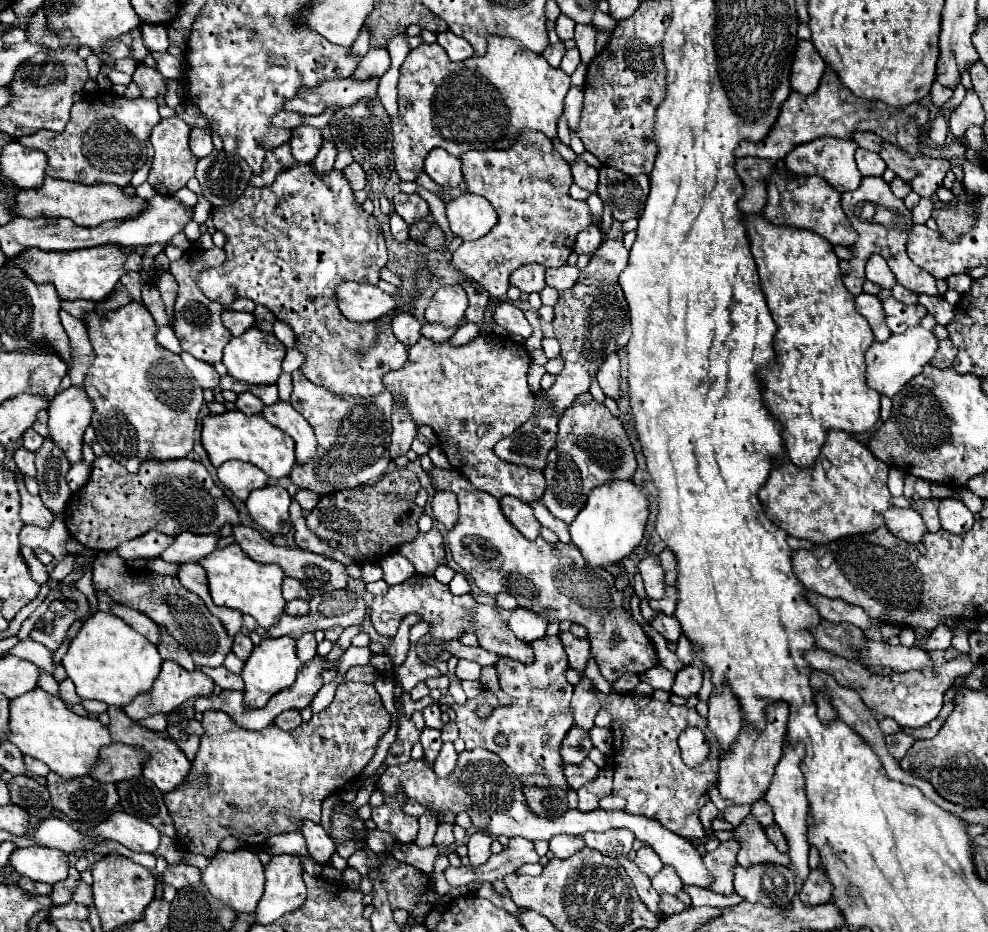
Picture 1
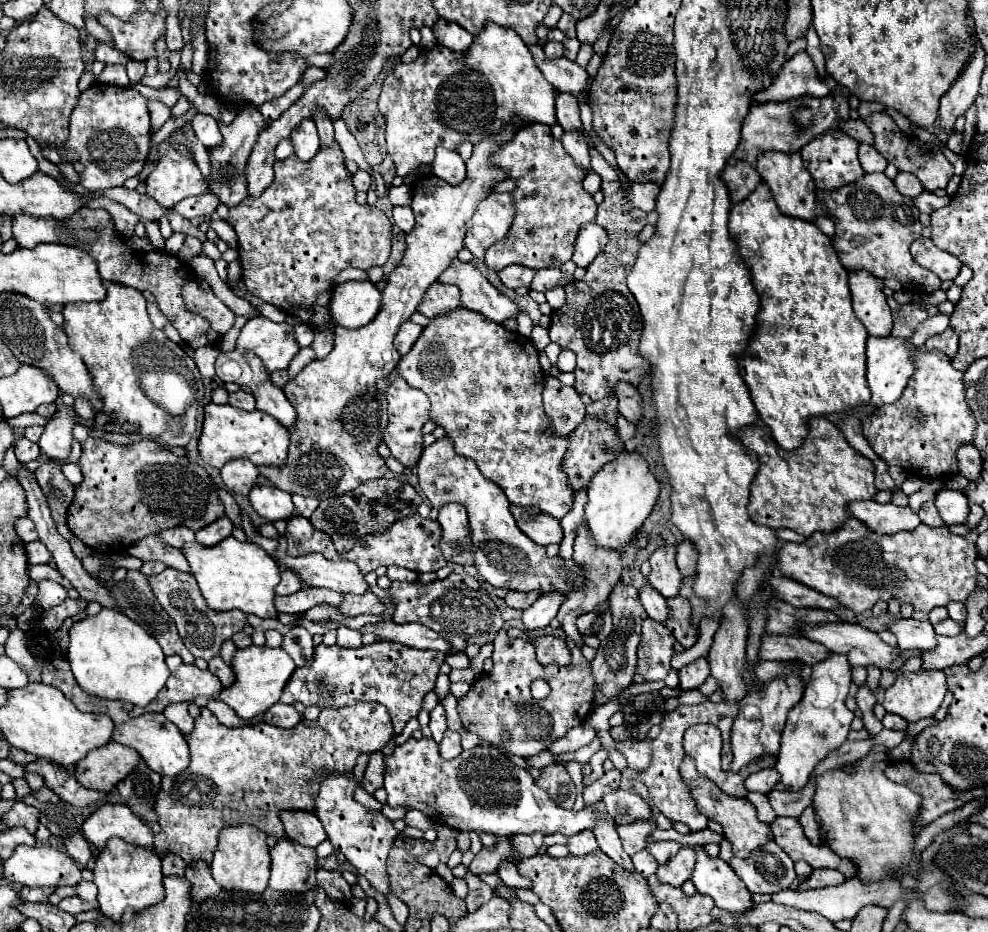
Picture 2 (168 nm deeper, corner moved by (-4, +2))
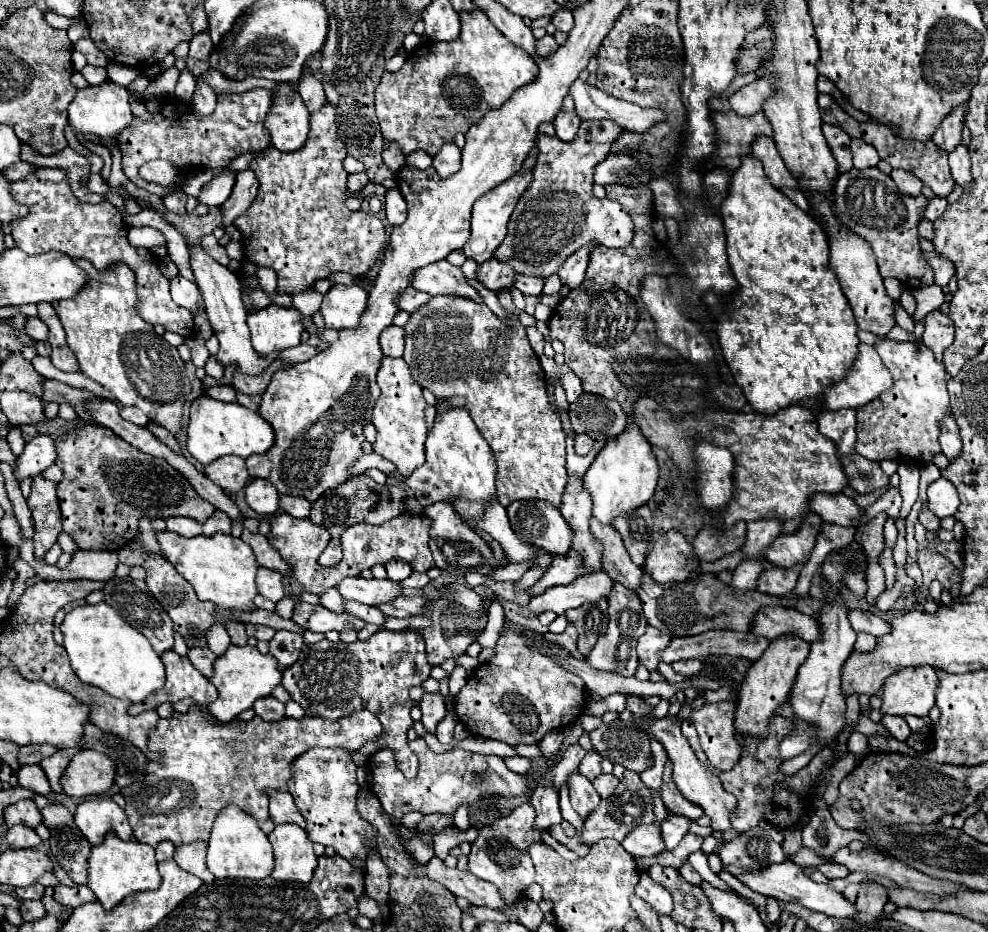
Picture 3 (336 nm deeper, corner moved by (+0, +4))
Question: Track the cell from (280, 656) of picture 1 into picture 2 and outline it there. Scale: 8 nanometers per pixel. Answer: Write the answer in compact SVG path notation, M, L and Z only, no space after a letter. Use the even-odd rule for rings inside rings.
M251 644L245 650L239 650L235 654L235 660L231 664L231 668L235 670L235 684L229 688L223 688L219 694L219 700L223 700L225 704L229 704L239 718L243 720L251 720L257 714L263 714L265 710L269 710L281 696L283 686L287 684L287 680L291 678L293 670L297 668L293 658L279 646L279 648L271 648L271 646L255 646Z

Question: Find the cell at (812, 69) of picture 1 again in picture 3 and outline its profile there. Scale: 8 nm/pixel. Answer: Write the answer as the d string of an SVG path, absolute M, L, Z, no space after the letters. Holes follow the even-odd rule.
M759 78L747 86L743 86L739 92L735 92L729 98L729 106L739 116L753 116L761 110L763 102L773 96L773 80L771 78Z

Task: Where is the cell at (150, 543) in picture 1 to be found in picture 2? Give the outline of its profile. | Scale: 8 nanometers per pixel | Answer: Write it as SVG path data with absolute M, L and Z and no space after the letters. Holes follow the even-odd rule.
M177 526L173 530L159 532L159 538L163 538L163 542L173 546L173 548L183 548L185 544L193 542L193 530L185 528L185 526Z

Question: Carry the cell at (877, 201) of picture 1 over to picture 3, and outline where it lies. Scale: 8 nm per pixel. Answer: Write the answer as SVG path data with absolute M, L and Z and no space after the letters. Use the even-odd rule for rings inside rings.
M853 168L841 174L835 182L833 192L833 212L845 226L849 226L849 230L857 232L871 244L883 278L897 278L911 290L933 284L933 270L929 262L921 256L917 232L917 224L921 222L923 210L929 202L925 196L913 198L901 194L893 184L891 176L883 174L879 168Z

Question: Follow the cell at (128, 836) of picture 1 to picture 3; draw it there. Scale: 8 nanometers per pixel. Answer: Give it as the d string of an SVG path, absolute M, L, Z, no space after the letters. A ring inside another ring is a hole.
M85 800L75 810L75 824L81 834L93 844L101 844L109 830L115 830L121 840L131 838L131 826L125 812L113 800Z

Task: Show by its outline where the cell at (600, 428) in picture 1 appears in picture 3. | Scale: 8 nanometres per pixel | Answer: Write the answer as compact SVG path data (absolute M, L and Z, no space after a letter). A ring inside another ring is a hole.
M577 434L575 436L575 452L579 456L585 456L591 448L593 448L593 440L589 436L585 436L585 434Z

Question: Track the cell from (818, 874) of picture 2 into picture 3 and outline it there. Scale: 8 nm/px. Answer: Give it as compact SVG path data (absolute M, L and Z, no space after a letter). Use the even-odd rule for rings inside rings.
M823 862L823 864L819 864L817 866L827 878L845 878L847 874L849 874L849 870L845 868L845 866L841 866L841 864L833 864L833 862Z

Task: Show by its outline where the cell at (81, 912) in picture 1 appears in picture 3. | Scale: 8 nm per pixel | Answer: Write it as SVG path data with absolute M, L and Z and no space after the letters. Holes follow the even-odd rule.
M57 884L55 886L55 900L63 906L71 906L71 908L77 908L81 904L87 904L87 902L93 902L95 896L93 892L87 888L87 886L65 886L65 884Z

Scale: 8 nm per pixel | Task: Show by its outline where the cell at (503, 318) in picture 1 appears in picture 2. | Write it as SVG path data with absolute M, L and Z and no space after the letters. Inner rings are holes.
M459 258L449 264L439 282L459 286L463 306L491 318L493 322L503 322L507 318L519 316L519 306L513 300L491 286L473 264L465 264Z

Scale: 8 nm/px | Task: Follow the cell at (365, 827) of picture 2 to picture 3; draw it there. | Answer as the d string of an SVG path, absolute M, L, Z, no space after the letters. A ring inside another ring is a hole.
M311 748L309 752L303 752L291 762L291 778L287 782L289 794L293 796L299 812L303 814L307 822L307 836L311 842L319 842L323 846L333 846L335 852L343 858L349 858L353 866L365 866L365 840L369 840L375 846L375 832L369 828L369 822L365 822L361 816L357 816L355 808L355 794L359 792L359 784L355 778L355 762L351 760L351 752L345 748Z

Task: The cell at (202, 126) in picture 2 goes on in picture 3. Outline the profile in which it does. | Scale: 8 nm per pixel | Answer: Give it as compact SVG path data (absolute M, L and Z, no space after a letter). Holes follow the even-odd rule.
M197 80L197 88L195 88L195 94L193 94L193 106L199 114L211 114L213 108L215 108L215 98L217 94L213 92L213 88L203 82L203 80Z

